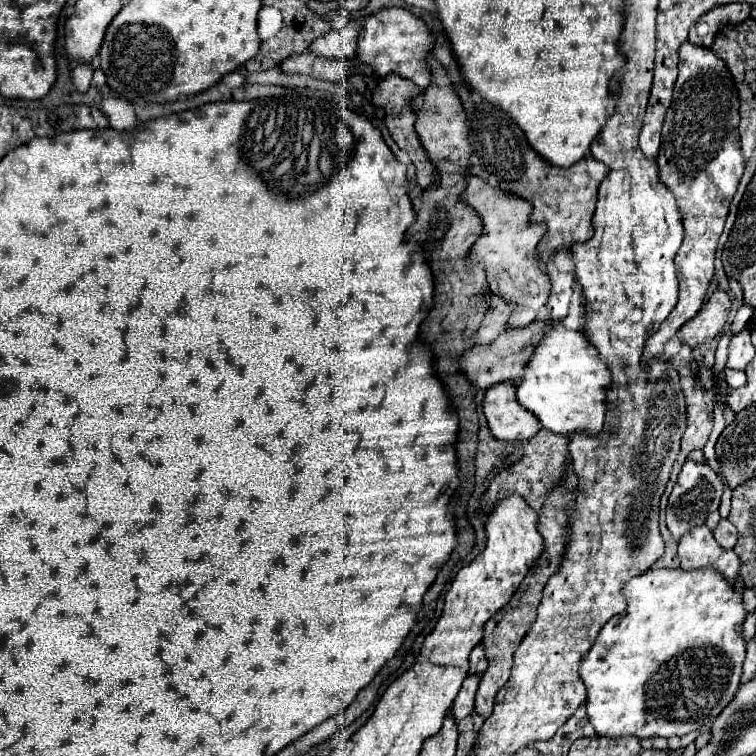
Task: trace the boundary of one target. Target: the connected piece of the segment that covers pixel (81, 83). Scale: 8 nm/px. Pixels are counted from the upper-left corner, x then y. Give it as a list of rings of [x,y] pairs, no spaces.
[[[78,65],[74,71],[72,71],[72,83],[74,83],[74,89],[80,91],[80,93],[86,93],[90,89],[90,79],[92,79],[92,65]]]

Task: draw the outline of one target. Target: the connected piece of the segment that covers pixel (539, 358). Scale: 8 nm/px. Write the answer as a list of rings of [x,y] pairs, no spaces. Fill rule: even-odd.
[[[560,321],[546,325],[540,343],[524,367],[524,375],[514,381],[518,403],[532,411],[546,429],[558,435],[570,435],[580,429],[586,433],[598,433],[604,423],[604,389],[608,385],[610,371],[598,357],[598,351],[580,331],[566,329]]]

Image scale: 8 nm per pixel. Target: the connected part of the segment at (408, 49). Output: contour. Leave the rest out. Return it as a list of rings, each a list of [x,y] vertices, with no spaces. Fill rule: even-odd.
[[[380,9],[364,17],[362,31],[358,37],[356,57],[374,69],[376,75],[384,77],[388,73],[398,73],[404,79],[414,81],[418,87],[430,85],[430,71],[424,63],[428,51],[432,49],[432,35],[422,19],[416,19],[408,9]]]

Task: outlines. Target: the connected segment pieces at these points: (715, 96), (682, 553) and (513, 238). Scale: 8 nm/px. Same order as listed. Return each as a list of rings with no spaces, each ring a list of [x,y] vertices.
[[[688,41],[680,45],[678,71],[672,105],[666,111],[662,125],[662,145],[656,165],[660,181],[676,197],[684,225],[684,243],[675,257],[680,295],[674,311],[662,321],[660,329],[650,335],[644,345],[642,363],[646,365],[664,355],[664,343],[674,337],[676,331],[702,307],[714,275],[716,245],[724,229],[730,201],[744,171],[744,157],[740,153],[738,137],[738,91],[730,71],[710,49],[692,45]]]
[[[702,525],[694,527],[690,533],[686,533],[678,543],[678,557],[680,557],[680,569],[702,569],[710,567],[726,577],[730,585],[736,583],[738,571],[740,571],[740,559],[730,549],[722,549],[712,533]]]
[[[466,175],[466,181],[468,185],[466,191],[460,195],[460,201],[476,209],[484,225],[484,231],[474,243],[466,261],[472,265],[484,265],[488,289],[500,295],[510,307],[506,329],[524,329],[536,319],[540,307],[546,305],[550,295],[550,281],[548,275],[542,273],[540,257],[536,253],[538,243],[546,235],[546,227],[530,223],[532,205],[526,199],[500,191],[498,187],[488,187],[488,183],[482,181],[478,175]]]

